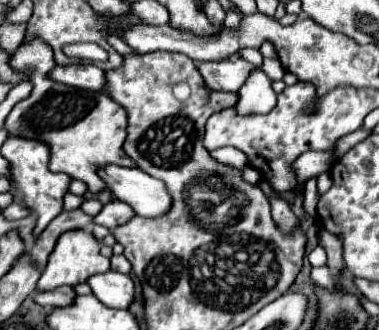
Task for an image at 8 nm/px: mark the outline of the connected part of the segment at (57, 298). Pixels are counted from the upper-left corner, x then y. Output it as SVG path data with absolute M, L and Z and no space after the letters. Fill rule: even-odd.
M61 286L57 290L49 290L49 292L37 292L35 294L35 302L39 302L45 310L51 308L65 308L71 302L75 302L77 294L71 286Z

